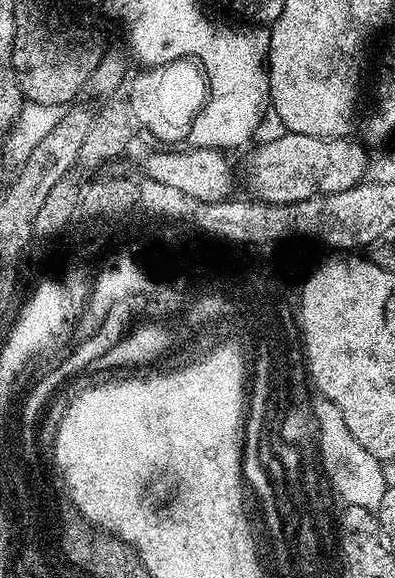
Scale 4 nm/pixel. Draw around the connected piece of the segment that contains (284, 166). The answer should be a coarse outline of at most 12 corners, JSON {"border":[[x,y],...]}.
{"border":[[282,132],[249,157],[266,205],[338,193],[366,180],[360,140]]}

